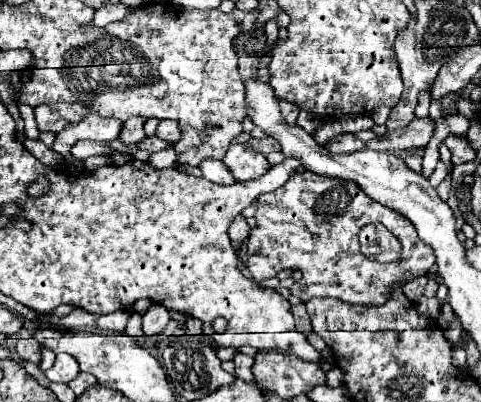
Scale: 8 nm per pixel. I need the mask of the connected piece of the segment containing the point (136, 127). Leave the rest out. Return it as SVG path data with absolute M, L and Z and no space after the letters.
M128 118L128 120L122 124L124 130L120 130L120 138L118 138L118 140L120 140L122 144L126 144L126 146L144 140L144 138L146 138L144 128L142 128L144 122L146 122L144 118Z

